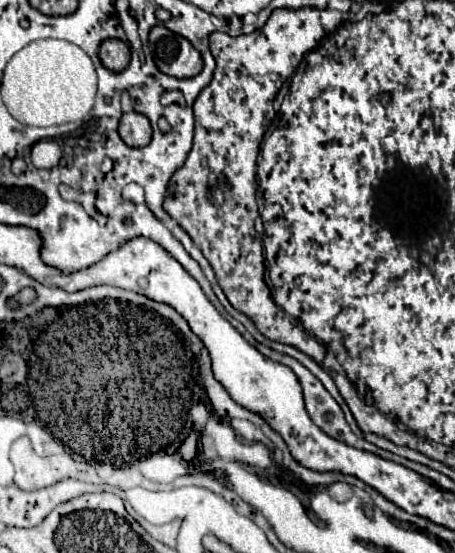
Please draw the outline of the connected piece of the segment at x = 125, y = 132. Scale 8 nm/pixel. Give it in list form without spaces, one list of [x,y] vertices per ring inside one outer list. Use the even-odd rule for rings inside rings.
[[[136,111],[122,115],[118,133],[120,133],[122,141],[130,147],[146,147],[152,139],[150,121],[142,113],[136,113]]]

